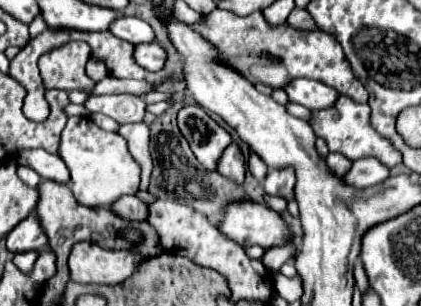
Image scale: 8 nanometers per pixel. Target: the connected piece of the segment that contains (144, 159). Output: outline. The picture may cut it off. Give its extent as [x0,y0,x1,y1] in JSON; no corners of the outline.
[119,123,151,191]

